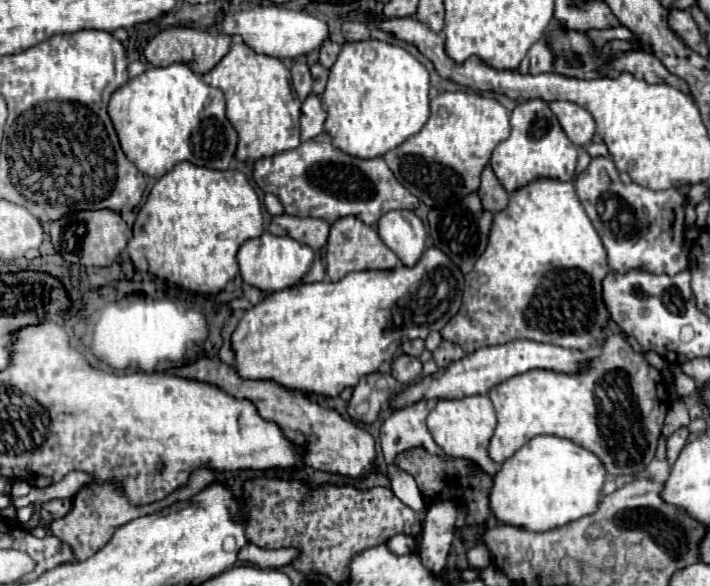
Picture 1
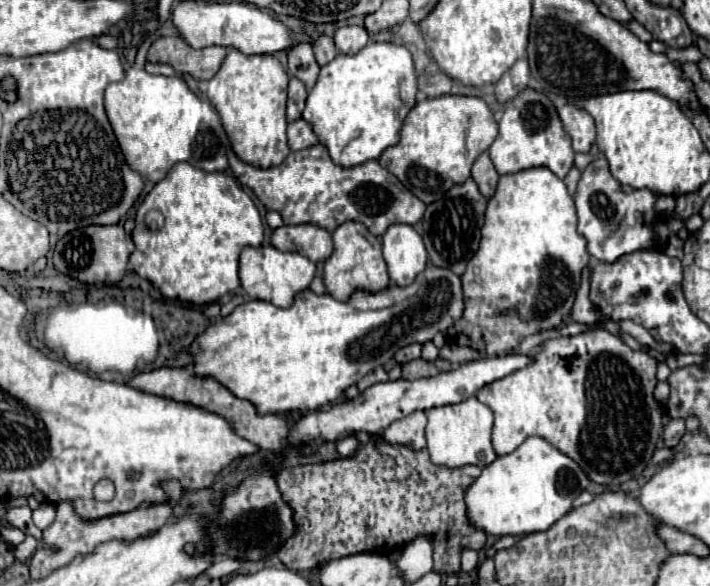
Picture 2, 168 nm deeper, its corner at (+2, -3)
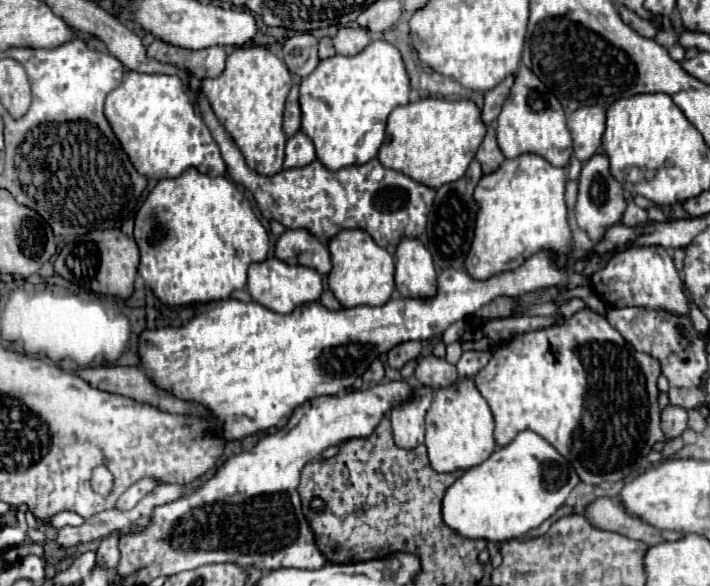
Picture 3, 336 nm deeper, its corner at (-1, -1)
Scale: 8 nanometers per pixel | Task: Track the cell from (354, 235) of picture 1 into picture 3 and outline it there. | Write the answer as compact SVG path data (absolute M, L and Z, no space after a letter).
M343 229L327 243L333 259L333 269L329 273L329 287L343 307L357 305L383 305L393 293L393 255L377 245L373 237L363 229Z

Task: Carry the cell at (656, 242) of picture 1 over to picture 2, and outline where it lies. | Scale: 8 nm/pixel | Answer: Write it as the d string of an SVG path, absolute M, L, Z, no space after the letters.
M596 157L582 171L574 201L576 201L576 215L578 215L578 233L586 239L588 253L598 261L614 263L618 257L626 253L656 247L656 239L654 239L656 195L650 193L648 189L638 189L632 191L630 195L622 193L620 183L612 177L608 169L608 161L604 157Z

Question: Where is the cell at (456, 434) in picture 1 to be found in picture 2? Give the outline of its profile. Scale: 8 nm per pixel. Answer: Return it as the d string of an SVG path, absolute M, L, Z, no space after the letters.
M470 397L456 405L432 407L426 411L428 425L426 425L426 439L428 439L428 453L430 461L440 467L464 467L464 465L478 465L486 467L496 459L492 449L490 433L492 433L492 411L480 403L476 397Z

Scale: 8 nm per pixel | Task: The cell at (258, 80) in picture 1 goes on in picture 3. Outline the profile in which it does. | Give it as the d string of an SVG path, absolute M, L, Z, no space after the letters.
M237 47L229 55L225 71L201 83L215 115L219 115L227 133L235 139L247 165L261 175L279 173L283 169L287 141L283 133L283 99L287 99L293 85L287 65L265 47Z

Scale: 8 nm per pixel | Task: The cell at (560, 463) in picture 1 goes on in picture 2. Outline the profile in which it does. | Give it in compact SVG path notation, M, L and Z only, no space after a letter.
M528 437L516 451L496 457L492 465L486 465L480 477L468 487L464 493L464 501L468 505L468 519L476 529L484 529L484 533L502 537L502 535L530 535L538 531L550 529L560 517L564 517L572 509L572 501L588 487L588 477L570 457L560 453L554 445L550 445L542 437Z

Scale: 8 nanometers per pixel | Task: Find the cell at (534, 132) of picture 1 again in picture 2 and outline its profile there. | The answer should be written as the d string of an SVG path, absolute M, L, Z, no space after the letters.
M524 89L518 97L514 97L498 123L498 137L488 149L492 163L500 175L518 173L530 167L548 167L560 179L566 177L570 167L574 165L574 151L570 145L570 137L562 127L562 121L556 113L554 103L536 89Z

